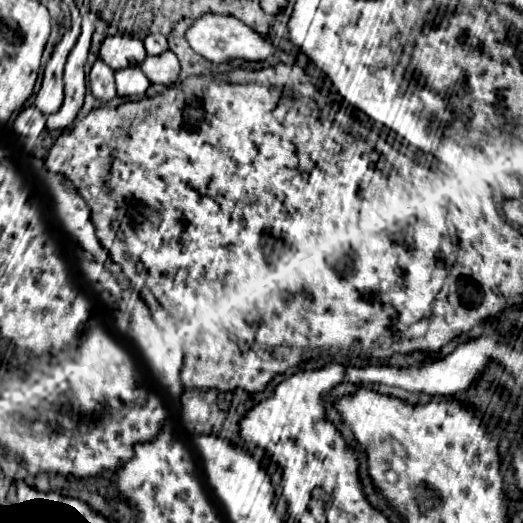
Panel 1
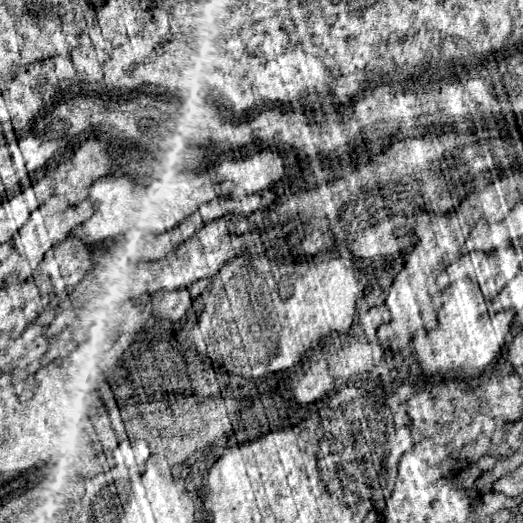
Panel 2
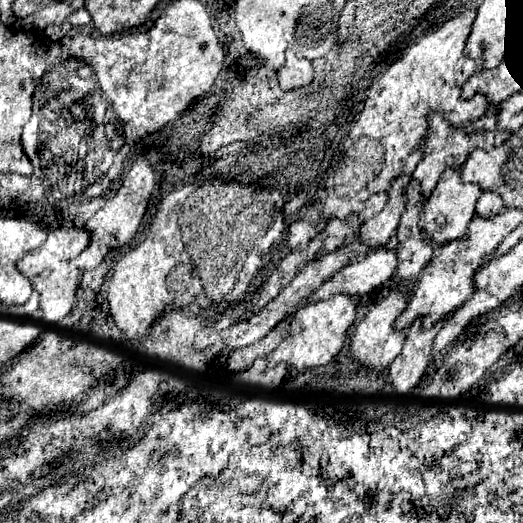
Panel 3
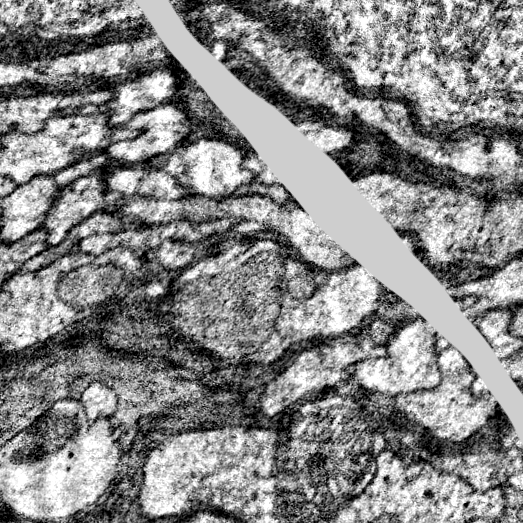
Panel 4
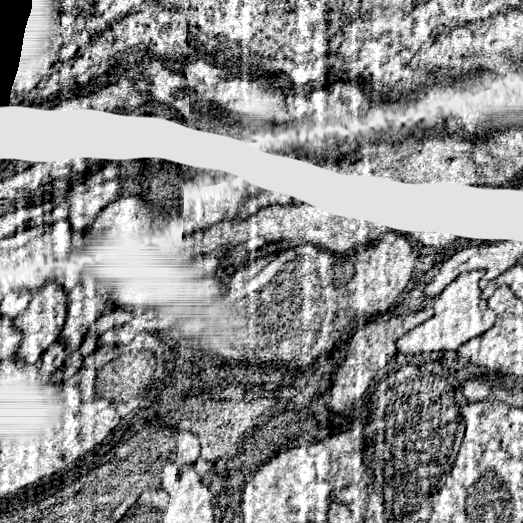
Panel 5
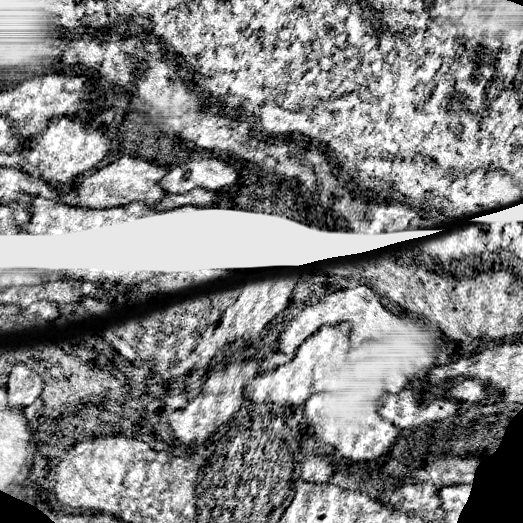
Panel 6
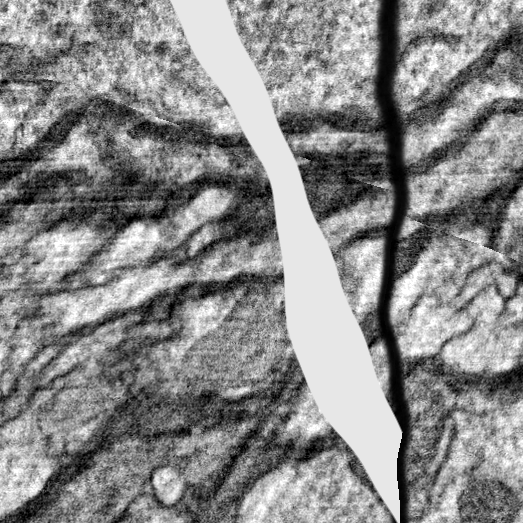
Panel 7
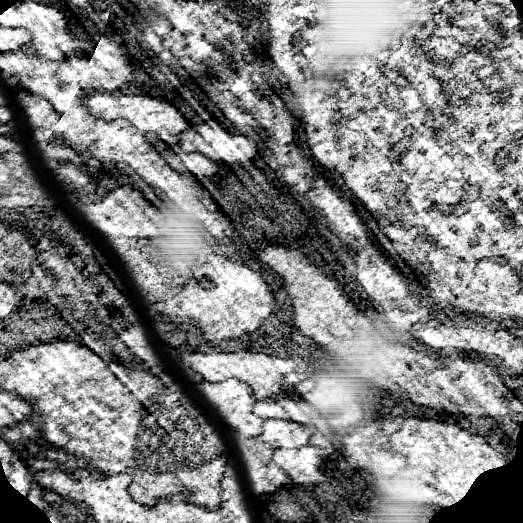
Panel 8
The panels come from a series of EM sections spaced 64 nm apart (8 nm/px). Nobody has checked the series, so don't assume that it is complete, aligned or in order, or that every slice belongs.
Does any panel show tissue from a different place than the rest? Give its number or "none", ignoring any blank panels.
1

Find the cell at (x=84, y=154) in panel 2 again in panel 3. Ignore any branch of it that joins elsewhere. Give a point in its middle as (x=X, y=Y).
(x=405, y=371)

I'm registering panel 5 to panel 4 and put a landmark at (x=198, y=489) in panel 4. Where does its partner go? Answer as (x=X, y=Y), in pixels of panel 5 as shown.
(x=300, y=513)

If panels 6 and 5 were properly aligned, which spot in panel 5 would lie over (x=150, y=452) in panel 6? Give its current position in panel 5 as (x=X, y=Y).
(x=310, y=449)

